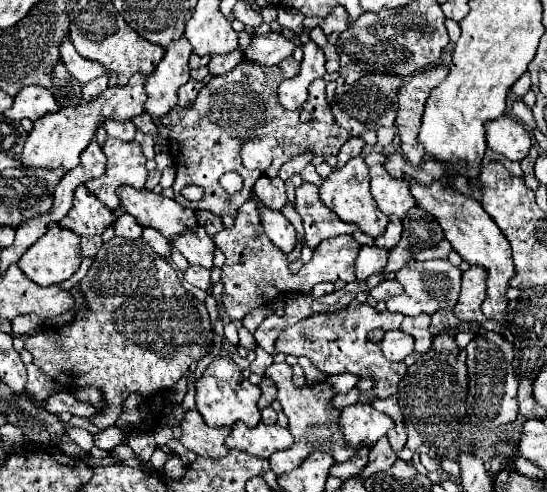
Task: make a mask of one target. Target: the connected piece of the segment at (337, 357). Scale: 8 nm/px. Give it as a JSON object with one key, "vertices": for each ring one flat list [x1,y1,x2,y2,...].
{"vertices":[[352,304,346,310,334,312,334,314,314,314,310,318,304,318,288,328,284,328,276,340,276,350,282,354,294,354,294,356,306,356,320,372,324,374,342,374,352,372,360,378,374,376,374,394,378,398,388,398,398,392,398,382,406,374,404,362,390,362,384,358,378,344,368,342,366,334,370,330,382,328,382,330,396,330,402,324,404,314,392,314,388,310,378,312,376,308,368,304]]}

